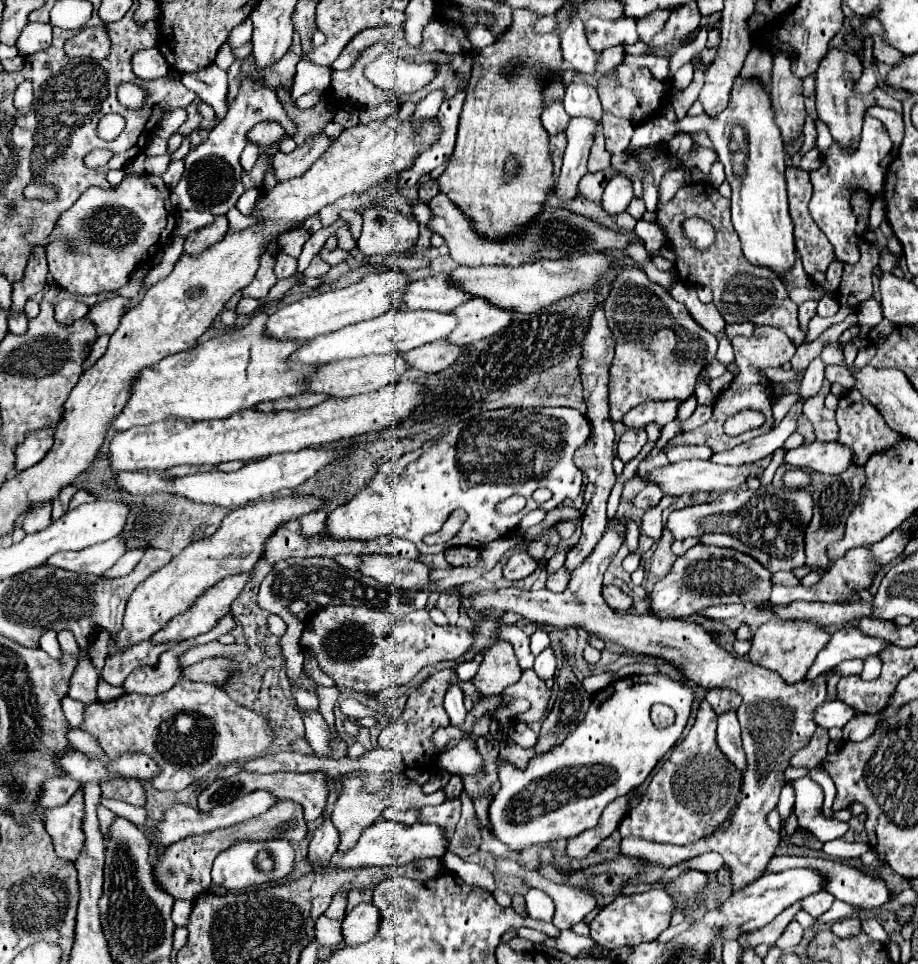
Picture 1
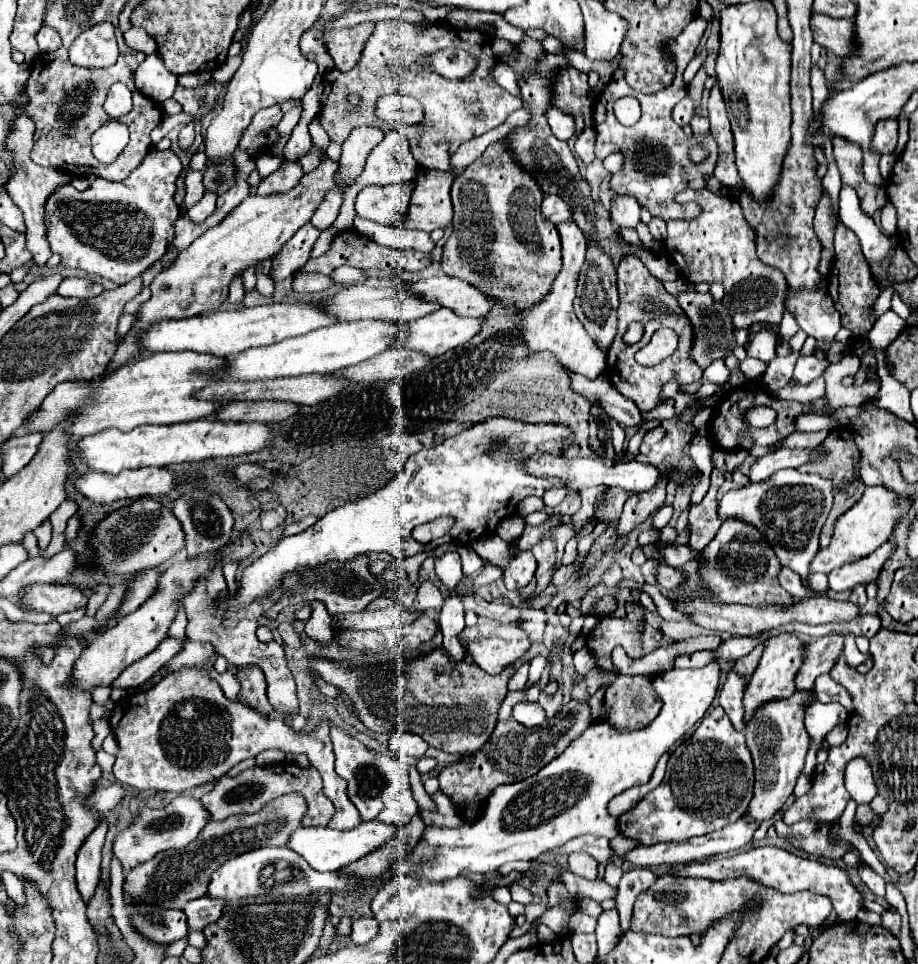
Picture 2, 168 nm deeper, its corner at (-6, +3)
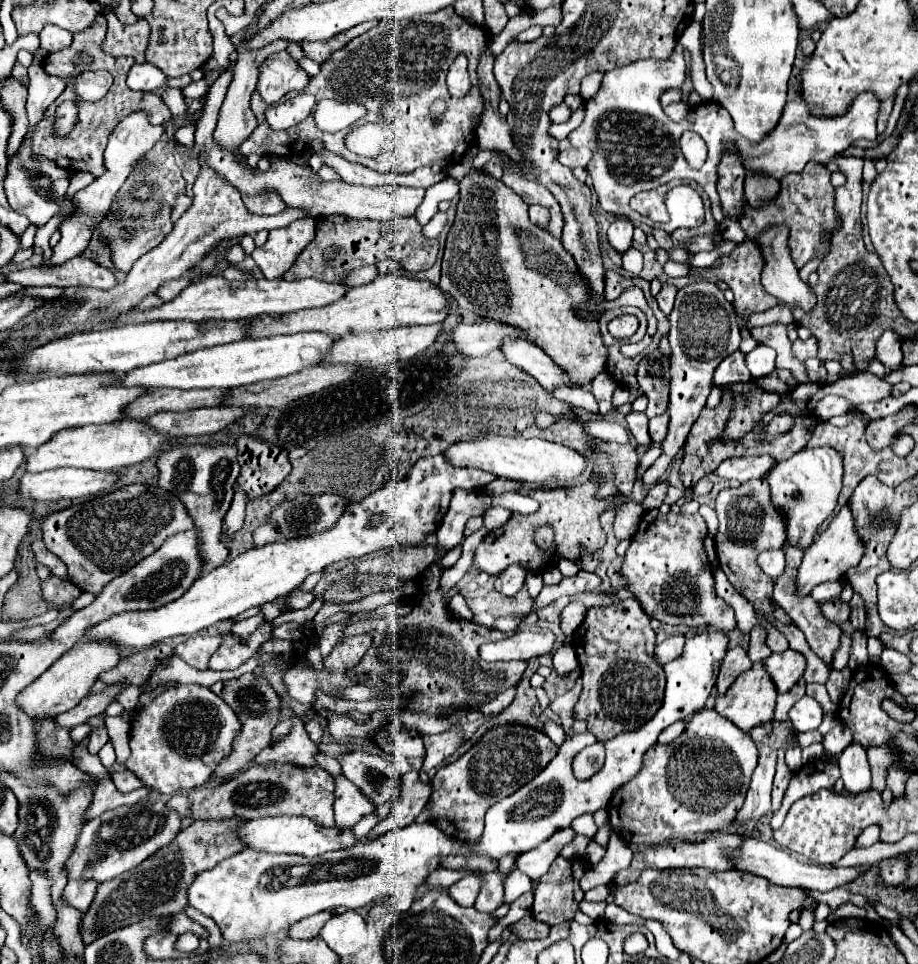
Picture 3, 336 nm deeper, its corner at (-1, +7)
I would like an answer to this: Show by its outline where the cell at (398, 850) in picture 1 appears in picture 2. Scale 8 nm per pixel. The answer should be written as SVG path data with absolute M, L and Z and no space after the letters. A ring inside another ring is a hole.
M378 819L364 821L350 831L336 831L330 827L298 827L292 833L288 847L300 853L312 869L338 871L340 867L346 867L352 861L358 861L358 857L364 857L366 853L374 853L374 849L380 849L382 845L386 845L386 841L394 839L396 833L398 833L398 825L388 825Z

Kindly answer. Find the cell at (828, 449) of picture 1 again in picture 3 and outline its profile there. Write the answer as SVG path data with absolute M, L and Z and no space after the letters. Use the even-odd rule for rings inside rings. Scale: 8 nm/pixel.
M733 457L733 459L725 459L715 471L713 475L721 477L721 479L737 479L741 483L751 481L751 479L759 479L761 475L765 475L765 471L769 471L775 465L775 461L771 457Z

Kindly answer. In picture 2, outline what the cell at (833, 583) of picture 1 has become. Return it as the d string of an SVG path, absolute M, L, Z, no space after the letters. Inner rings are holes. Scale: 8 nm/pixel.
M786 567L780 569L780 573L778 573L778 581L780 581L780 585L782 585L794 599L806 599L806 597L812 595L812 591L810 591L808 587L802 585L798 573L794 573L794 571L786 569Z

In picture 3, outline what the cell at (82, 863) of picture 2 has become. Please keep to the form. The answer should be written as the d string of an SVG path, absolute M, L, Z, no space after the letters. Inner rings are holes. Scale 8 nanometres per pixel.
M83 879L81 881L69 881L67 887L63 889L63 901L69 907L85 913L91 905L93 897L95 897L95 889L97 889L95 881L83 881Z

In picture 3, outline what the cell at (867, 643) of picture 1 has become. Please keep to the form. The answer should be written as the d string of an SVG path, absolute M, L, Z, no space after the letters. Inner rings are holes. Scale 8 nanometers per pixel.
M787 649L785 653L771 653L763 663L769 677L773 677L777 693L789 691L805 671L805 657L793 649Z

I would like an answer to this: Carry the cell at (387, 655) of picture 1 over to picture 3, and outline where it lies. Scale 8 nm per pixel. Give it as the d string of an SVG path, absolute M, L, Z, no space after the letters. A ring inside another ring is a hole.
M519 625L517 633L511 639L485 643L479 647L479 655L485 661L511 661L511 659L531 659L539 655L547 655L553 651L555 635L547 629Z

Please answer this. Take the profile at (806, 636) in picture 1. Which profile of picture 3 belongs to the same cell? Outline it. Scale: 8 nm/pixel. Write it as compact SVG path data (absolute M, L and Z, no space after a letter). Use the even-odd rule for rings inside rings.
M753 663L753 667L747 673L741 673L737 677L737 681L727 689L725 695L717 697L713 709L725 719L729 719L733 725L737 725L741 731L751 731L753 727L769 723L769 719L773 719L775 697L777 697L777 691L773 687L773 681L763 669L763 663Z

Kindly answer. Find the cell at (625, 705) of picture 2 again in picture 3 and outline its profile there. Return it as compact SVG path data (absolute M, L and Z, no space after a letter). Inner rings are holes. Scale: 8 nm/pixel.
M635 597L591 607L575 631L573 647L583 679L583 691L573 707L573 717L587 721L587 731L597 739L635 731L657 713L665 693L665 673L655 659L655 631Z

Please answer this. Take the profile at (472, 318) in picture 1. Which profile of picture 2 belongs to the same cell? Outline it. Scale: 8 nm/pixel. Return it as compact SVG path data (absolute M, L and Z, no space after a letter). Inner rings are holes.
M438 309L422 319L410 321L408 337L398 339L392 347L406 347L406 349L418 349L428 355L442 355L448 349L454 349L458 345L464 345L474 335L478 335L478 329L482 329L484 317L458 317L456 313L450 313L450 309Z

